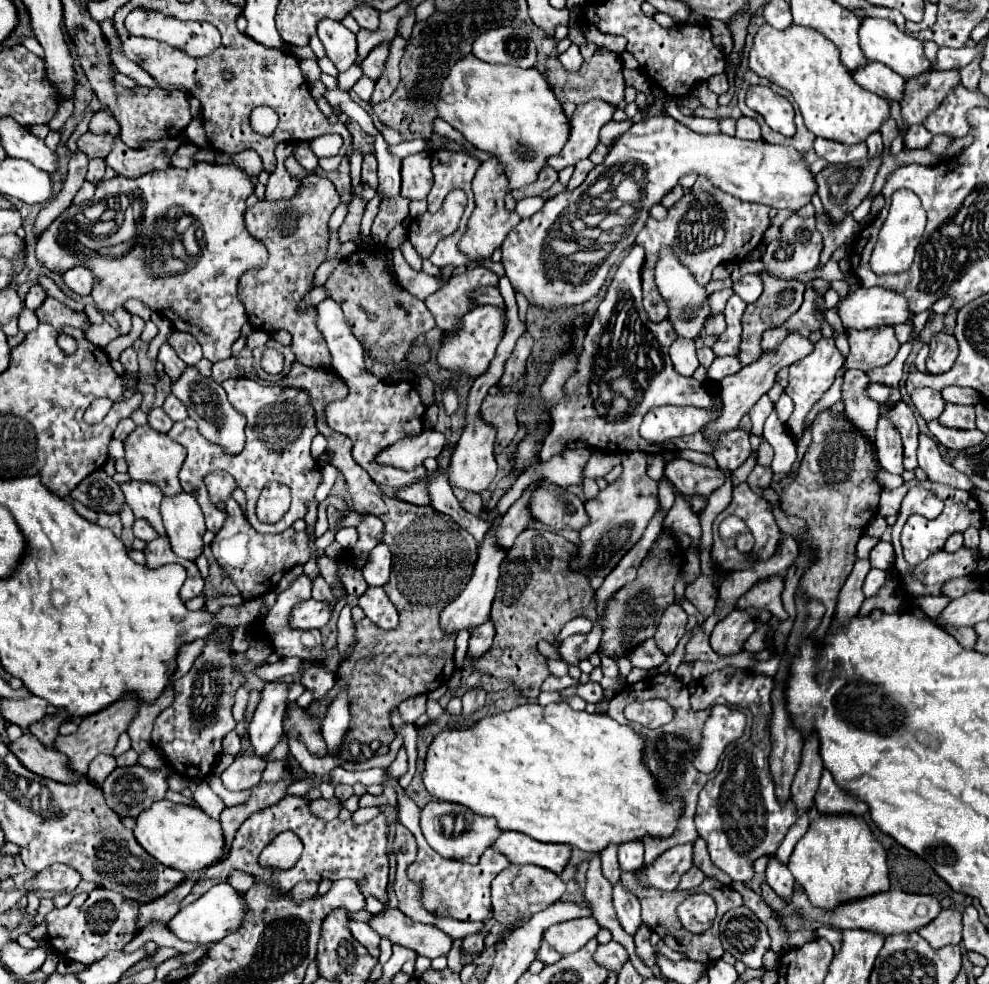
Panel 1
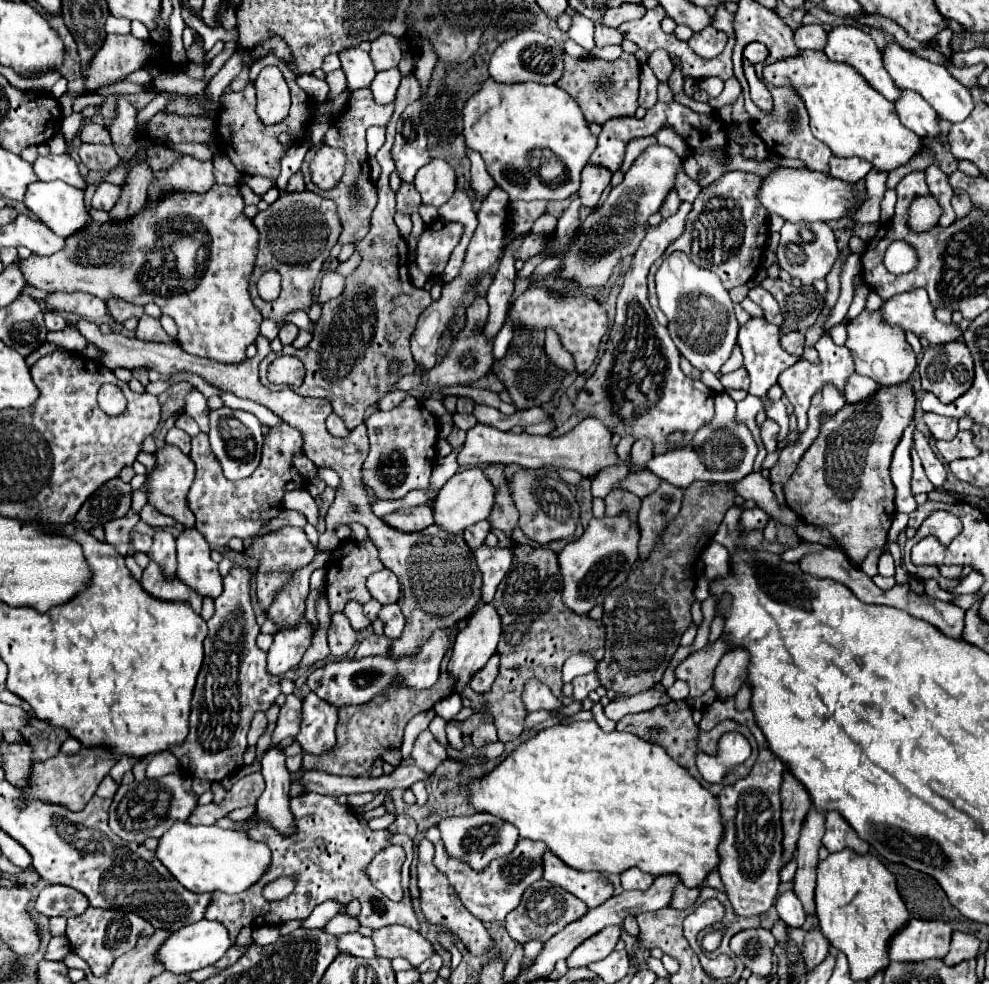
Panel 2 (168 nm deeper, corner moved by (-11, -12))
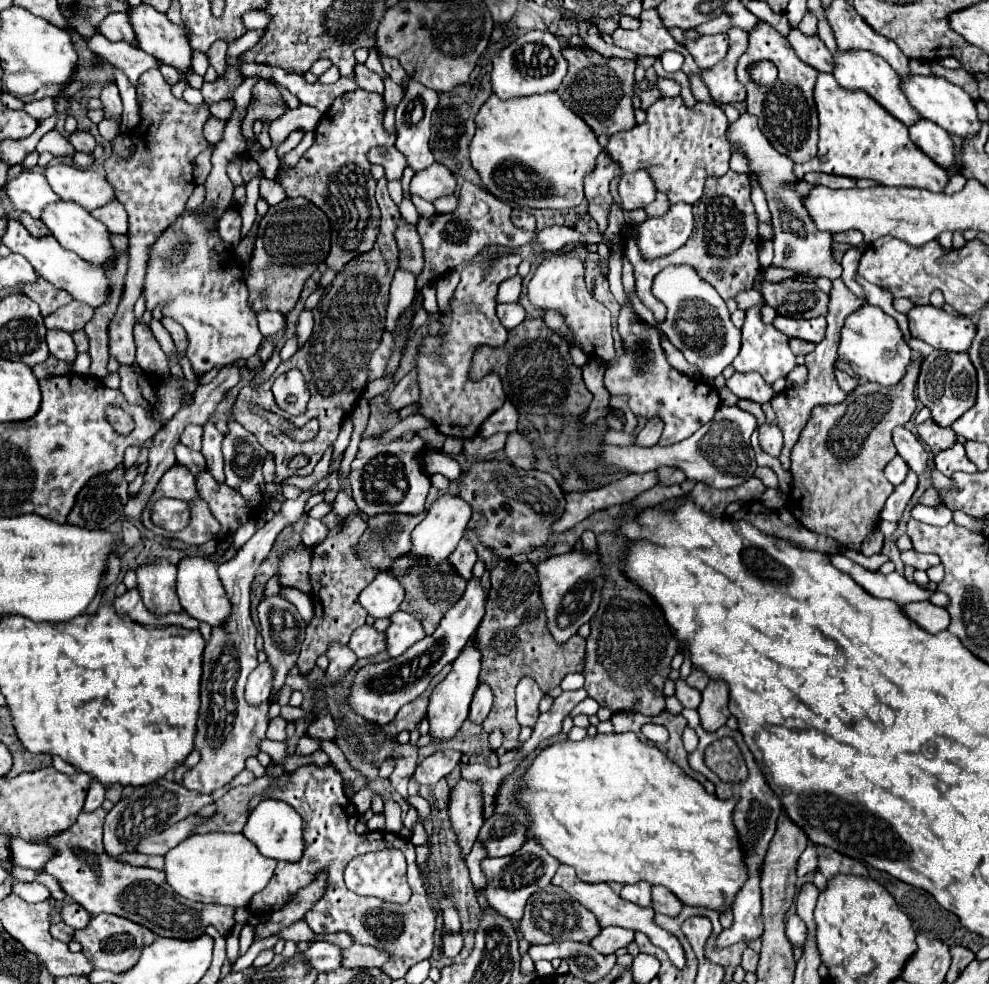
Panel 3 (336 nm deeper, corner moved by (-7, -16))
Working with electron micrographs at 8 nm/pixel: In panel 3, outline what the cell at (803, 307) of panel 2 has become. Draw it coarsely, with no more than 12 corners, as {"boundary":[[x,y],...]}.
{"boundary":[[800,280],[762,282],[764,302],[788,318],[826,316],[828,294]]}

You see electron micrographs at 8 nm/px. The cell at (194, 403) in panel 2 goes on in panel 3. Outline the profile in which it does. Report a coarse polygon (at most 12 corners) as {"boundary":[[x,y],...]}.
{"boundary":[[204,424],[202,454],[212,476],[224,482],[222,434]]}

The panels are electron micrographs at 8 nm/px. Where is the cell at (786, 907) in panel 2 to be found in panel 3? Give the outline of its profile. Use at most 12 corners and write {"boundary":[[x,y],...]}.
{"boundary":[[796,914],[786,922],[786,936],[794,946],[806,940],[806,926]]}

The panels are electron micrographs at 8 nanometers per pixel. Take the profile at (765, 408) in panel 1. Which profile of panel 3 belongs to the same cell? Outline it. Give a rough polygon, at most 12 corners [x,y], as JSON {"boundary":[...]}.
{"boundary":[[774,424],[760,426],[760,446],[778,458],[782,432]]}

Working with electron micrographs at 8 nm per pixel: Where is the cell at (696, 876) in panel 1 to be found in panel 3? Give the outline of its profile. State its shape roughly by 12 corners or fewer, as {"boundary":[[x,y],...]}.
{"boundary":[[652,886],[654,912],[676,916],[680,900],[664,886]]}

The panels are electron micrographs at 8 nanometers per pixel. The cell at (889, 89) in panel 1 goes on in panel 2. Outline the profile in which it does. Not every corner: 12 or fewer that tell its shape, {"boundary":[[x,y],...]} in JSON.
{"boundary":[[916,92],[896,102],[900,122],[924,140],[940,138],[936,110]]}

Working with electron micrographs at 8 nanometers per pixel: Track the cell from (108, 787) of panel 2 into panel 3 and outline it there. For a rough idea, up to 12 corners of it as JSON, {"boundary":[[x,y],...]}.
{"boundary":[[98,780],[90,784],[84,810],[100,808],[106,796],[104,788]]}

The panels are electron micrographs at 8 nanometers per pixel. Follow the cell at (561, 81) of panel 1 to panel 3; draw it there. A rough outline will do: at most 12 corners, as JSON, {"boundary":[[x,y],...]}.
{"boundary":[[564,48],[556,94],[594,130],[636,124],[636,64]]}

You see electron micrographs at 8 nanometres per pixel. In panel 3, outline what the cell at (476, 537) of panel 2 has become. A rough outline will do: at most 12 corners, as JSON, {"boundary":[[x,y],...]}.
{"boundary":[[460,540],[450,562],[468,580],[476,562],[476,548]]}

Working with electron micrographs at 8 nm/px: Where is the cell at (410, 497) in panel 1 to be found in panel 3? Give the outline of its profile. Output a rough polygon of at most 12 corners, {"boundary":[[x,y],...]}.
{"boundary":[[378,514],[368,520],[358,554],[384,572],[410,550],[420,514]]}

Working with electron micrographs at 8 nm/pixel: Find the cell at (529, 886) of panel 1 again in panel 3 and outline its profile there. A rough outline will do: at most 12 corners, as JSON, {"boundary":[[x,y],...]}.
{"boundary":[[562,888],[528,898],[518,934],[530,944],[590,942],[600,924]]}

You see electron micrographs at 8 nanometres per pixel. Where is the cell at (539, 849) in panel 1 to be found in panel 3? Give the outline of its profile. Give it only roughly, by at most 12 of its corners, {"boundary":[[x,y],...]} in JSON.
{"boundary":[[560,864],[552,884],[596,914],[602,926],[644,932],[676,968],[678,938],[652,922],[654,910],[620,898],[608,884],[588,884]]}

